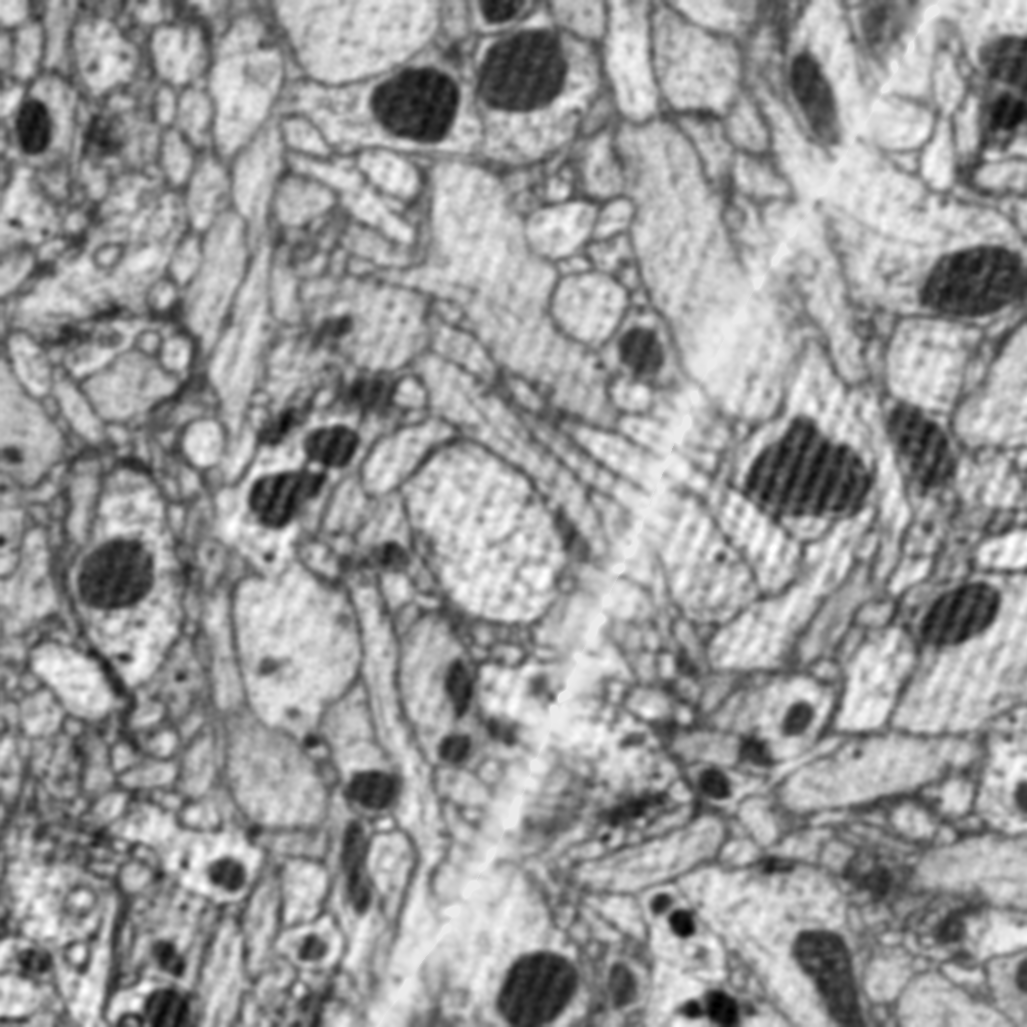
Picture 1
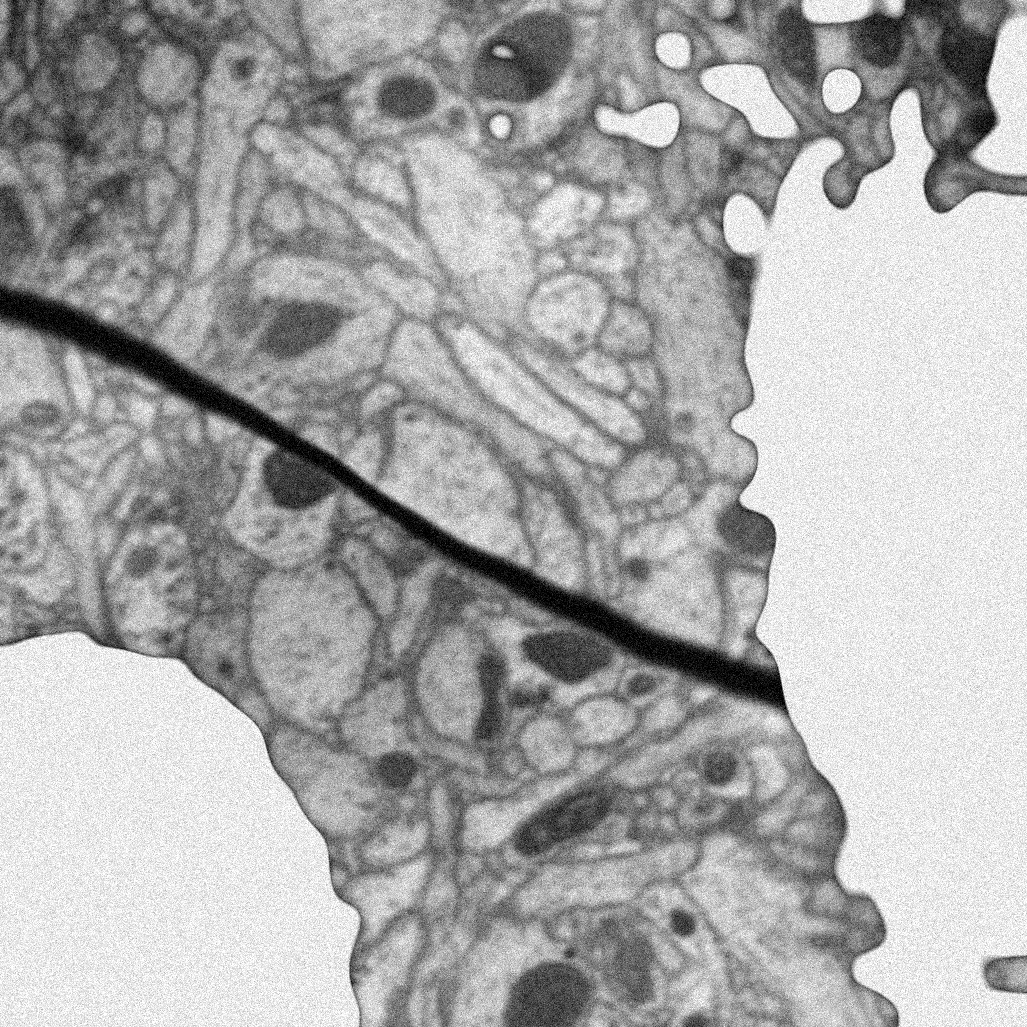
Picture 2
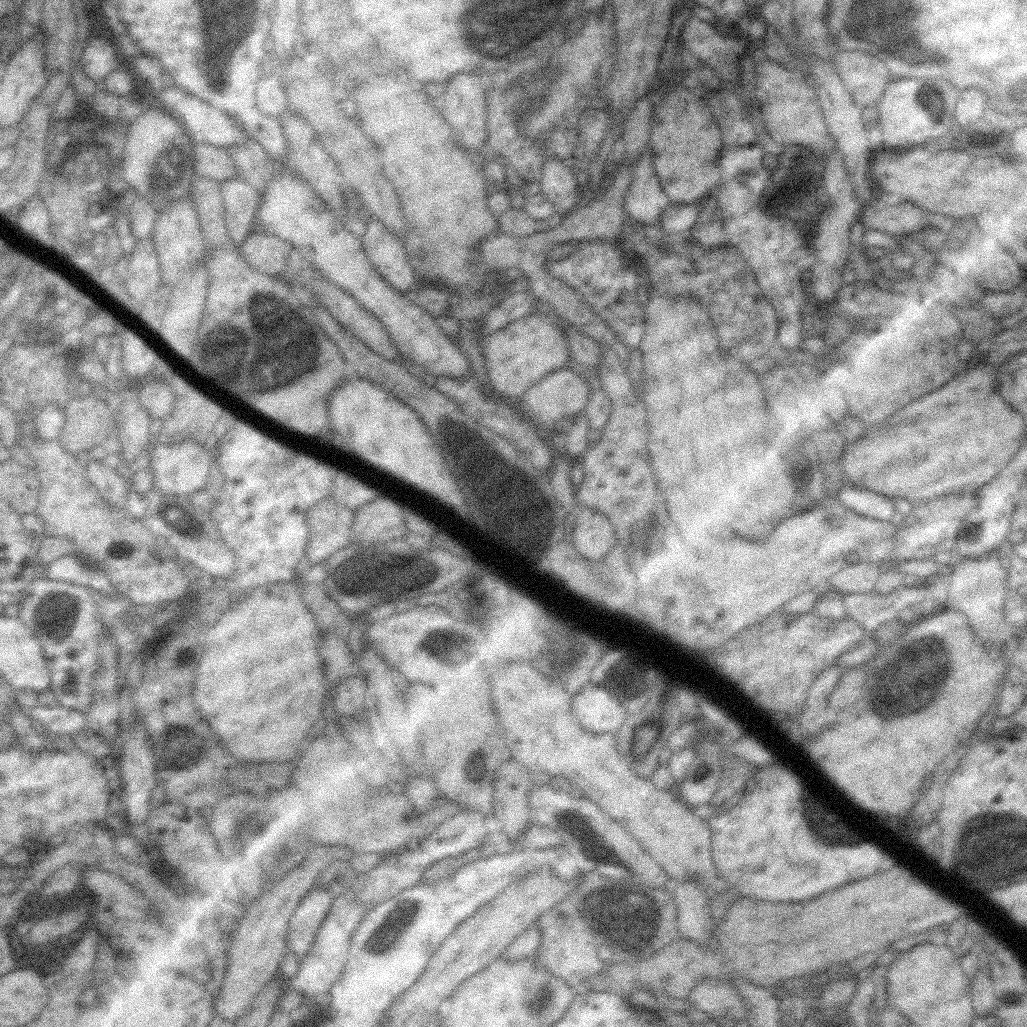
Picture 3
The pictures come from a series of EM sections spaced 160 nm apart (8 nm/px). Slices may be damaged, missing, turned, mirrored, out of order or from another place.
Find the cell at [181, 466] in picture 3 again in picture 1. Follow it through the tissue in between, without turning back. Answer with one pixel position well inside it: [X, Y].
[205, 440]

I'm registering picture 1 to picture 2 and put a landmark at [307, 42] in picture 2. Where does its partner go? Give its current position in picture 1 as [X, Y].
[317, 51]

